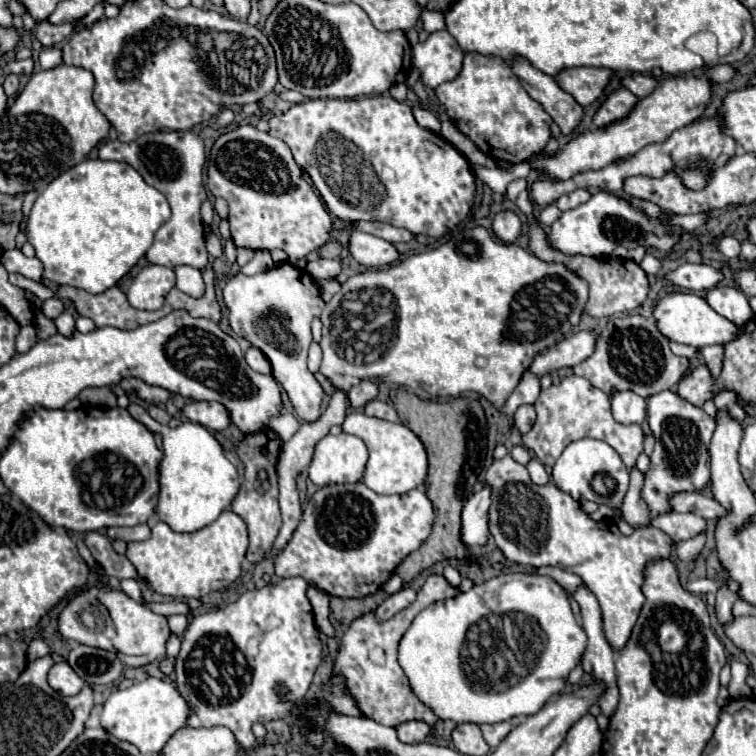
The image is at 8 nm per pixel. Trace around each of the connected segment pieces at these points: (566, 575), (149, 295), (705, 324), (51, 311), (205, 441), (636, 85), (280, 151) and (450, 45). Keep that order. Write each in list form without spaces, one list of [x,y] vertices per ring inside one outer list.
[[[539,567],[531,573],[539,573],[539,575],[547,575],[547,577],[553,577],[567,593],[575,593],[575,589],[581,585],[581,577],[571,573],[571,571],[565,571],[565,569],[559,569],[559,567]]]
[[[147,265],[133,279],[127,291],[127,299],[135,309],[155,311],[163,305],[163,297],[169,293],[169,289],[173,289],[173,285],[173,269],[161,265]]]
[[[671,293],[655,305],[653,311],[657,319],[659,331],[669,337],[671,341],[693,345],[693,347],[703,347],[703,345],[723,345],[727,341],[733,341],[739,335],[739,327],[733,321],[727,321],[727,317],[719,317],[707,301],[695,293]]]
[[[53,297],[53,299],[47,299],[47,301],[43,303],[41,311],[43,311],[49,319],[57,319],[57,317],[65,311],[65,305],[63,305],[63,301],[61,301],[61,299]]]
[[[131,403],[127,409],[149,431],[157,431],[163,435],[165,457],[159,467],[159,519],[179,533],[193,533],[211,525],[225,509],[229,509],[235,493],[239,493],[239,473],[225,457],[221,443],[199,423],[185,421],[179,427],[171,429],[157,423],[143,405]]]
[[[631,73],[631,75],[623,77],[623,85],[631,93],[635,93],[639,99],[643,99],[643,97],[647,97],[647,93],[653,93],[659,87],[659,81],[645,73]]]
[[[249,123],[215,141],[207,169],[207,187],[215,197],[223,197],[229,203],[227,220],[237,247],[283,249],[293,265],[305,269],[305,255],[331,237],[333,221],[329,211],[307,173],[295,163],[287,143]]]
[[[443,31],[431,33],[425,41],[413,45],[413,67],[421,73],[425,87],[437,87],[445,81],[451,81],[461,71],[463,51],[459,43]]]

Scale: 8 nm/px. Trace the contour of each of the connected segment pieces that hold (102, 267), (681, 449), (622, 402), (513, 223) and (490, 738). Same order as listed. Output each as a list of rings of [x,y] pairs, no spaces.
[[[85,159],[59,175],[35,199],[27,241],[45,265],[45,279],[99,295],[127,275],[153,243],[155,231],[171,217],[163,193],[147,185],[127,163]]]
[[[667,389],[647,397],[647,423],[657,443],[641,495],[651,509],[651,517],[657,517],[669,511],[667,499],[671,493],[699,491],[709,483],[709,441],[715,431],[715,419]]]
[[[617,391],[611,395],[611,411],[619,423],[643,423],[645,421],[645,399],[631,391]]]
[[[513,211],[497,213],[493,219],[493,231],[503,243],[515,243],[521,235],[521,221]]]
[[[495,723],[495,725],[481,725],[481,731],[483,731],[483,737],[485,737],[485,741],[489,743],[489,747],[491,749],[495,749],[501,741],[503,741],[503,737],[511,731],[513,727],[511,727],[511,723]]]

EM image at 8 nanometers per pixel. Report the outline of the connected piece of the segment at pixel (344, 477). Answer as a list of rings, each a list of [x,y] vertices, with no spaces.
[[[349,433],[325,435],[315,445],[307,477],[319,487],[357,483],[363,477],[367,457],[367,447],[359,437]]]

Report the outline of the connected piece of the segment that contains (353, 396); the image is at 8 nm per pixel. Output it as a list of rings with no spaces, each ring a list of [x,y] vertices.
[[[361,381],[349,391],[349,401],[355,409],[359,409],[369,401],[373,401],[377,395],[379,395],[379,385],[375,381]]]

